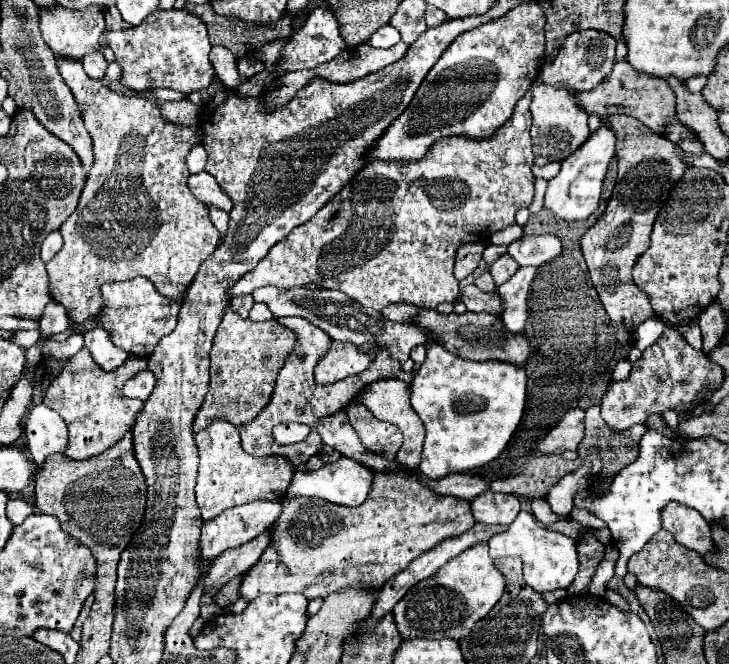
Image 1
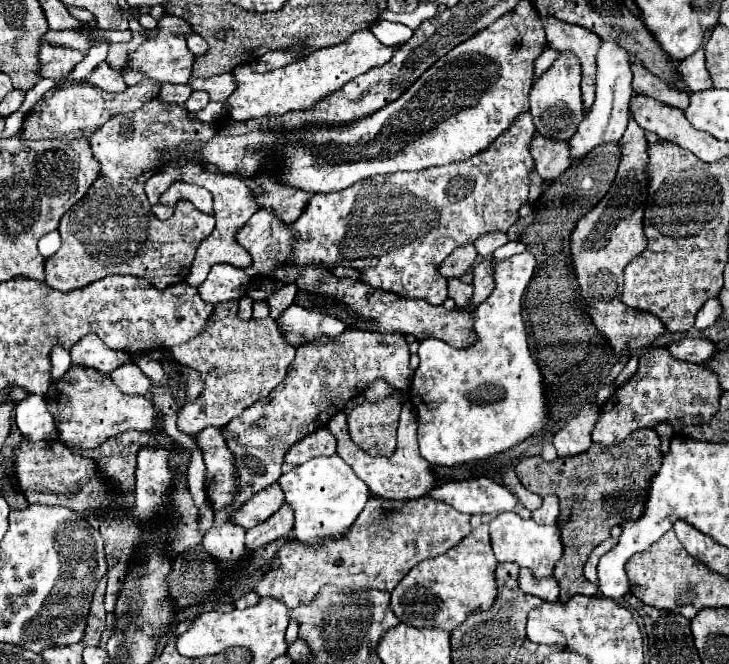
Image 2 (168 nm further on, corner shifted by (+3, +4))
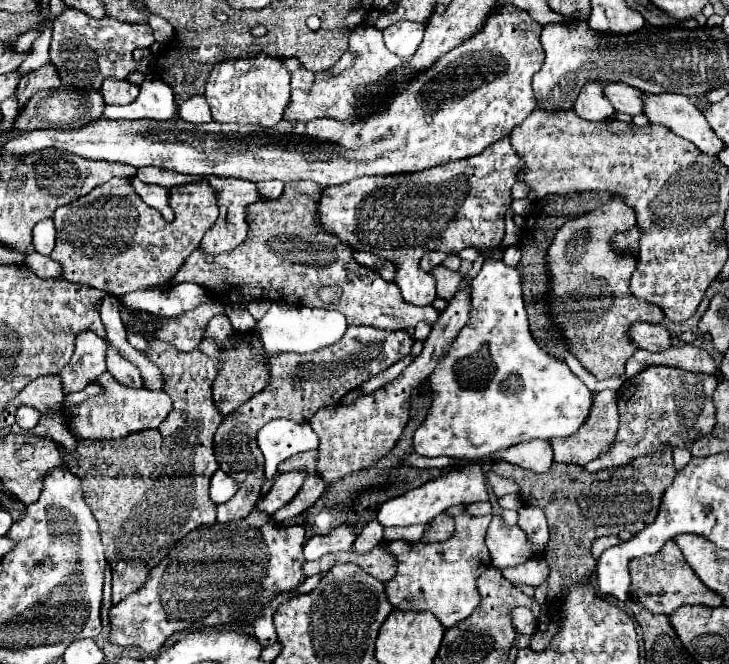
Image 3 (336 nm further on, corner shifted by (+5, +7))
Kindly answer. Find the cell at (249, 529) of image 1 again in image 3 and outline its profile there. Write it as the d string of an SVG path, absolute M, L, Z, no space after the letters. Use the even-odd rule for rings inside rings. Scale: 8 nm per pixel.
M303 468L275 476L273 488L269 490L269 494L265 498L261 498L257 502L257 508L263 508L263 512L271 512L271 514L277 512L279 508L283 508L287 502L291 502L295 498L295 494L301 490L307 476L309 476L309 472Z

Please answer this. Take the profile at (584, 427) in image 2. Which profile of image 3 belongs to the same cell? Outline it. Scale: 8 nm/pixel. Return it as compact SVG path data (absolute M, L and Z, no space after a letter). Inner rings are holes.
M603 390L595 394L591 416L587 418L587 424L583 424L583 430L575 432L575 436L569 436L567 440L555 438L551 442L553 452L555 452L555 462L565 462L565 464L579 464L585 466L591 460L597 460L599 456L611 452L611 446L615 442L615 434L619 428L619 412L617 412L617 392L615 390Z

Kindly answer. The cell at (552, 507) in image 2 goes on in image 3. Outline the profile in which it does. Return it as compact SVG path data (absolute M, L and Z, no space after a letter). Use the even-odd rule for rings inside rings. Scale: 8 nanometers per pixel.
M521 508L517 524L519 528L523 528L527 540L533 544L535 554L543 554L549 542L549 530L541 508Z

